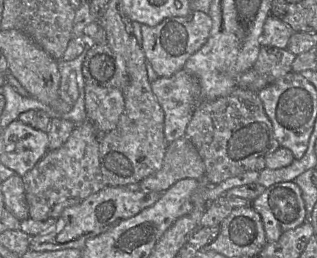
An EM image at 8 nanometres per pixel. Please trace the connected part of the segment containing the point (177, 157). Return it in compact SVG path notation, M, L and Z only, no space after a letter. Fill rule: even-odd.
M182 137L168 144L162 167L139 182L143 192L163 193L181 179L203 180L204 162L193 144Z

